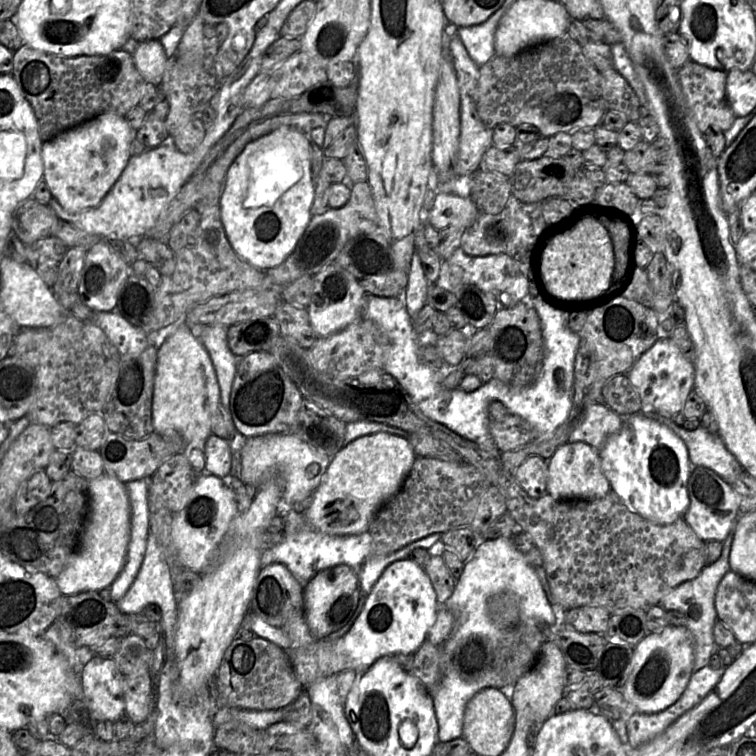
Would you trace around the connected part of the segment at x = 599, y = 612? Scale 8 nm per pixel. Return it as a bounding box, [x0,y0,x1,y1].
[565,606,611,634]

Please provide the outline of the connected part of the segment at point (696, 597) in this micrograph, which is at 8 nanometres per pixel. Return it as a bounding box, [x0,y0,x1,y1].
[659,525,735,673]

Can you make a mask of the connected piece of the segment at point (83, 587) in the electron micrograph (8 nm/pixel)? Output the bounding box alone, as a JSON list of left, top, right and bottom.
[55,473,131,595]

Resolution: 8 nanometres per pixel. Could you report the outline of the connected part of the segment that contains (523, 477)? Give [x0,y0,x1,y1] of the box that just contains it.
[515,456,548,498]

